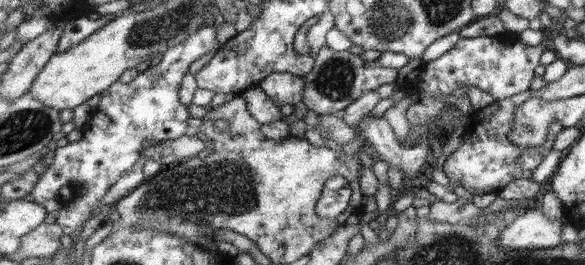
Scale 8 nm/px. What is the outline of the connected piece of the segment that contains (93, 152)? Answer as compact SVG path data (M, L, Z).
M206 25L184 43L166 50L160 63L148 65L130 83L118 80L109 86L101 93L102 98L89 123L81 129L82 138L56 148L54 161L39 178L28 198L44 206L62 230L72 237L77 228L93 216L93 210L101 204L109 189L149 152L142 146L144 140L163 143L166 139L184 136L190 114L180 99L180 82L194 60L206 53L214 55L220 48L216 30Z

